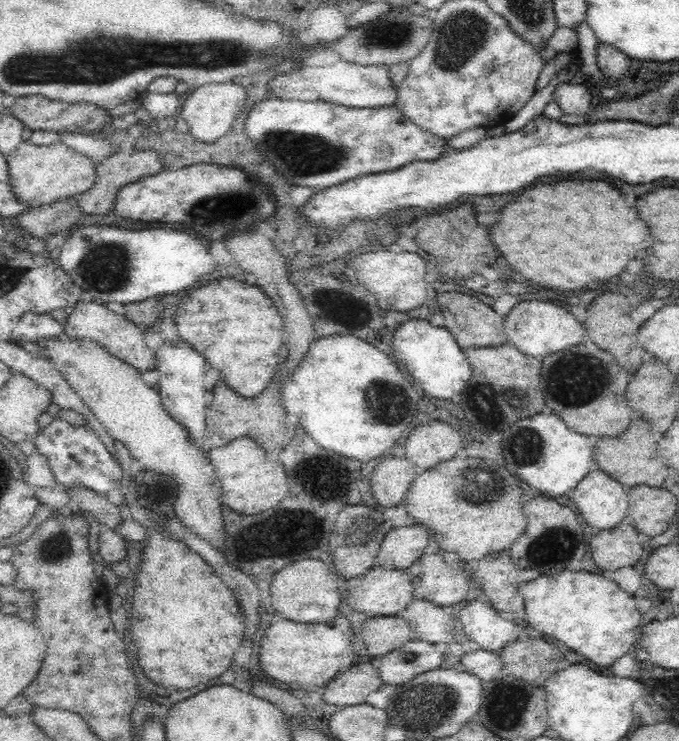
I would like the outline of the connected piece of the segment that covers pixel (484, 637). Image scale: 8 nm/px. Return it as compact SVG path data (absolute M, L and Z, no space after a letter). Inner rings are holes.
M476 599L463 602L459 619L463 624L465 639L474 640L482 650L499 652L506 644L514 642L514 640L524 635L520 631L520 626L512 623L511 616L503 615L490 603L484 603Z

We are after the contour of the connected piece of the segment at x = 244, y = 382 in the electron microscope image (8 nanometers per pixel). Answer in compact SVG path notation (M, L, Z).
M234 278L210 282L182 298L182 304L177 306L174 322L181 340L199 352L209 366L218 370L222 380L236 394L252 398L260 394L272 380L278 366L278 352L283 348L283 318L273 300L256 284L250 285Z

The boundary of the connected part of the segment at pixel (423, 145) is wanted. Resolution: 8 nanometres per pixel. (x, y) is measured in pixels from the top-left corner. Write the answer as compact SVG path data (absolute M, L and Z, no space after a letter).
M279 97L270 98L270 100L262 100L262 102L253 105L244 121L244 130L247 136L251 138L251 142L255 144L255 147L259 148L259 151L262 154L265 154L265 159L268 162L271 162L271 165L276 169L278 174L282 175L292 184L298 186L310 186L310 188L314 188L315 190L328 189L331 186L342 184L343 182L352 180L356 177L361 177L362 175L396 170L412 161L433 161L439 156L442 156L442 153L444 153L447 148L447 138L438 138L431 132L422 130L417 124L414 124L414 122L412 122L407 116L404 116L402 112L392 105L350 108L333 104L332 102L323 102L322 100L318 100L317 102L300 102L300 100L282 100Z

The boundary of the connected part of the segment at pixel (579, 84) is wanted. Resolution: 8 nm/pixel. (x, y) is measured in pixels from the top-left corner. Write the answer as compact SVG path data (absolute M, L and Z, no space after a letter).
M575 80L573 82L558 83L551 98L554 99L554 103L560 105L563 114L585 115L592 108L592 105L590 105L592 96L583 81Z

